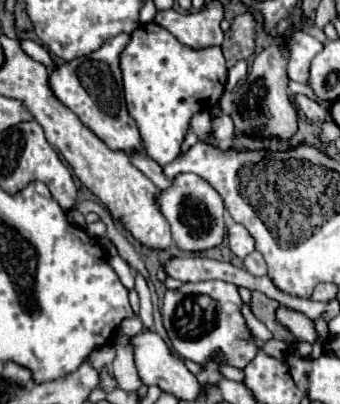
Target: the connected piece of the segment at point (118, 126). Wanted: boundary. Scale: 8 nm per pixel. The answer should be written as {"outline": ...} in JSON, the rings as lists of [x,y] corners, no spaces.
{"outline":[[[117,35],[109,39],[101,49],[93,51],[87,57],[79,57],[57,65],[49,73],[49,87],[53,95],[69,107],[101,141],[107,143],[111,149],[119,151],[143,151],[141,139],[137,135],[137,127],[127,113],[125,97],[123,97],[123,83],[121,83],[121,69],[119,69],[119,55],[129,43],[129,35]]]}

